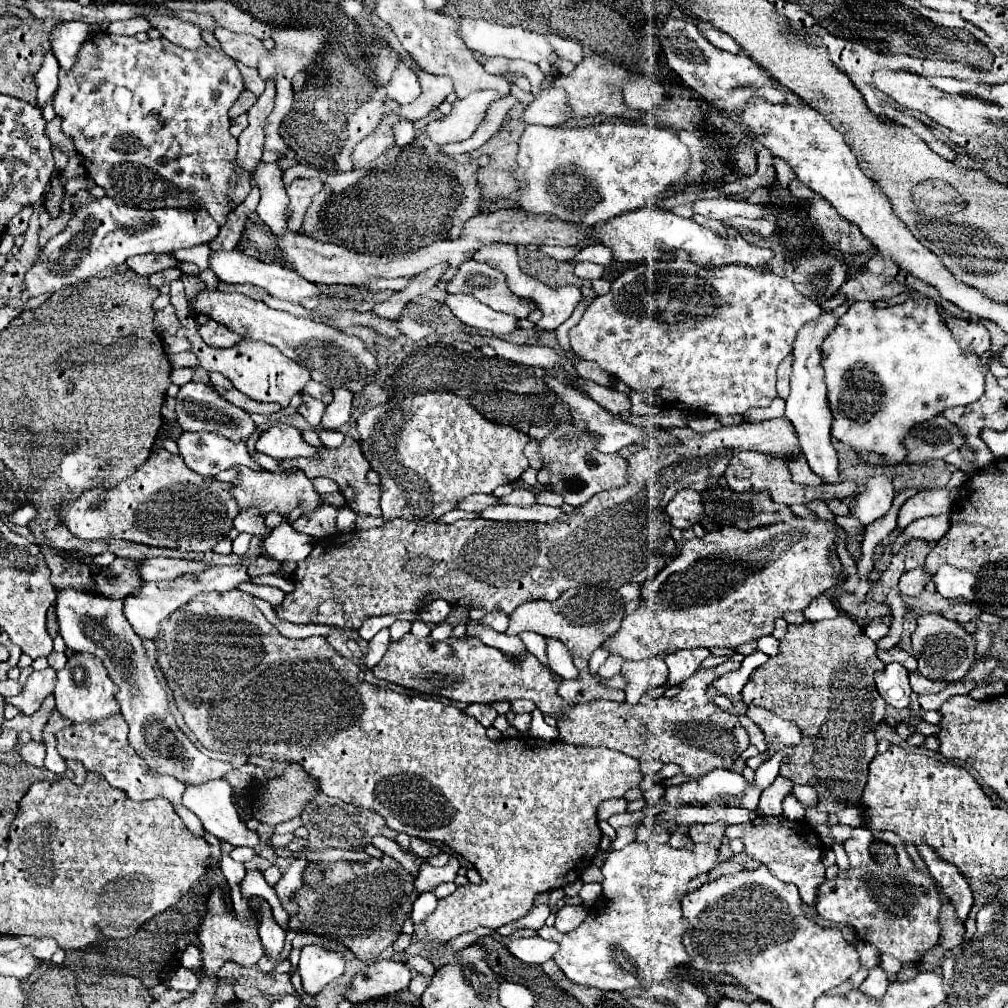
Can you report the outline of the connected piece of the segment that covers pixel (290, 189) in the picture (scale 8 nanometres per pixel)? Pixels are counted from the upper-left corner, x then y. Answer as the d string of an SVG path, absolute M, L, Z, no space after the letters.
M295 178L291 186L287 186L287 194L291 198L291 230L297 230L303 224L303 216L315 194L323 190L323 182L319 178Z

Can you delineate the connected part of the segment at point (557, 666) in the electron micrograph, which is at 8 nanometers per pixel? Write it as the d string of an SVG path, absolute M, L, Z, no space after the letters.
M545 638L545 644L547 644L547 658L549 658L549 666L551 670L561 676L563 680L573 680L577 678L577 668L573 664L573 656L569 652L569 648L565 646L565 642L561 640L551 640L551 638Z

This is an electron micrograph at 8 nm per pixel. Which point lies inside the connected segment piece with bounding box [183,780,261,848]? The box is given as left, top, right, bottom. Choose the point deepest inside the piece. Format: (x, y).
(213, 802)

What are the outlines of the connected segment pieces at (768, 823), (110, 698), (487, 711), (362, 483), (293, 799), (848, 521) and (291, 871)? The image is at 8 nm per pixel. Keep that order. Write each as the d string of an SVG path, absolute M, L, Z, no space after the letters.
M757 816L751 822L729 826L725 836L741 838L745 842L745 854L769 866L771 874L779 880L793 882L799 888L801 900L815 906L817 888L825 880L825 866L821 864L821 840L807 822L789 822L783 816Z
M69 654L67 666L57 672L57 684L55 684L55 702L57 712L71 720L71 724L95 724L99 720L111 718L119 714L119 704L115 702L115 684L107 676L105 666L99 662L99 658L91 658L89 654Z
M469 704L465 708L465 714L471 714L473 718L477 718L487 728L487 726L493 724L493 720L497 716L497 710L493 706L489 706L489 704Z
M351 436L345 438L345 442L335 448L335 450L319 450L319 458L295 458L291 462L283 462L283 468L295 466L299 470L305 472L307 478L317 478L317 476L327 476L331 480L335 480L339 484L339 492L345 496L347 506L351 506L355 512L363 512L363 514L371 514L371 516L379 516L381 508L379 508L379 486L367 484L365 476L371 470L369 462L363 458L359 442L353 440Z
M289 764L285 776L265 782L253 806L253 816L265 824L279 824L299 816L307 802L313 802L321 792L317 782L311 782L311 774L305 772L301 764Z
M837 516L837 524L847 532L849 536L849 542L847 542L847 550L849 554L859 560L861 556L861 542L863 542L863 530L865 526L855 518L855 516Z
M305 858L293 860L293 864L285 870L283 878L275 886L275 892L279 896L279 902L287 910L289 916L297 916L297 912L299 912L297 892L303 888L303 880L299 880L299 862L307 862L307 860Z

